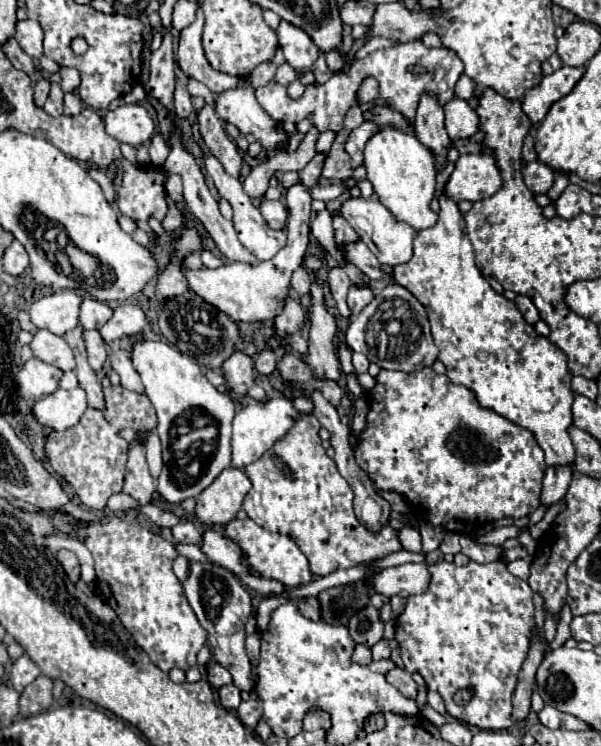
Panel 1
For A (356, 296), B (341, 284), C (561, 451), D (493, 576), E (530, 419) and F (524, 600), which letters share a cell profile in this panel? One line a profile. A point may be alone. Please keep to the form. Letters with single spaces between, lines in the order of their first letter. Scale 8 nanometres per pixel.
A
B
C E
D F

